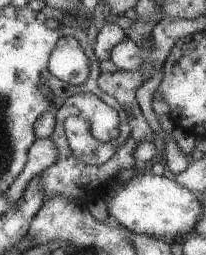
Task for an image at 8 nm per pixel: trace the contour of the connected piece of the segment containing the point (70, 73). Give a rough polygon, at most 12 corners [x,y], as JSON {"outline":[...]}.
{"outline":[[75,37],[58,40],[49,72],[84,85],[90,62]]}

